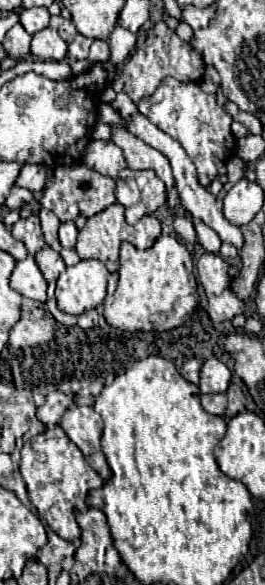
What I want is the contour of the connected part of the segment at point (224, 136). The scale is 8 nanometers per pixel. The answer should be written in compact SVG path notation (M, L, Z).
M165 78L153 96L143 98L137 104L139 112L157 124L163 132L173 136L189 154L197 166L197 176L203 186L209 186L217 178L217 170L227 162L235 150L235 136L231 132L231 116L225 108L217 106L215 94L205 94L199 84L179 82L175 78Z

